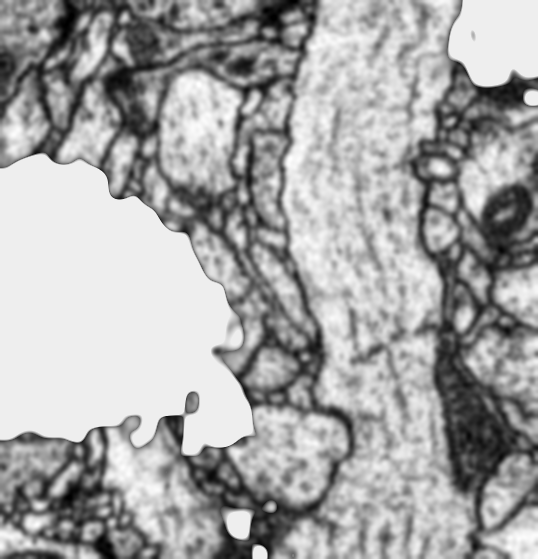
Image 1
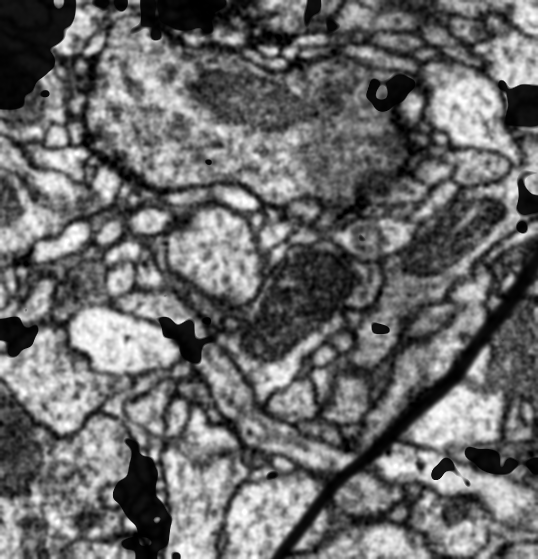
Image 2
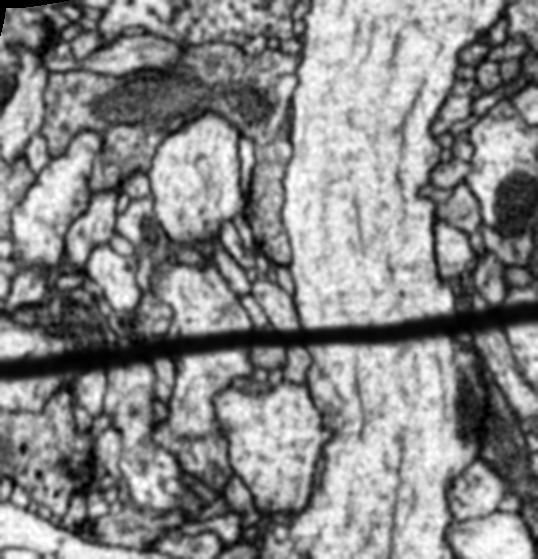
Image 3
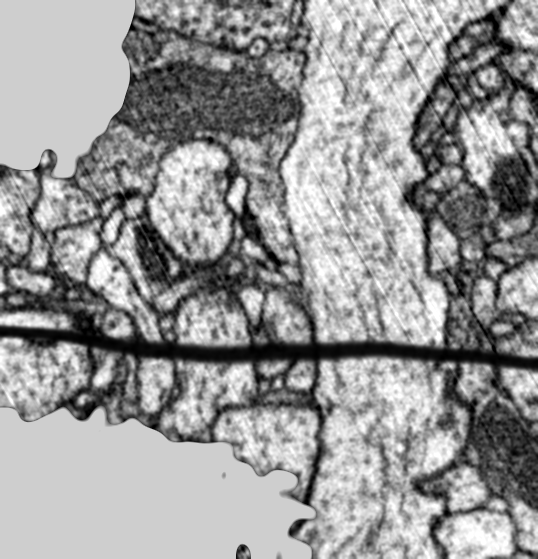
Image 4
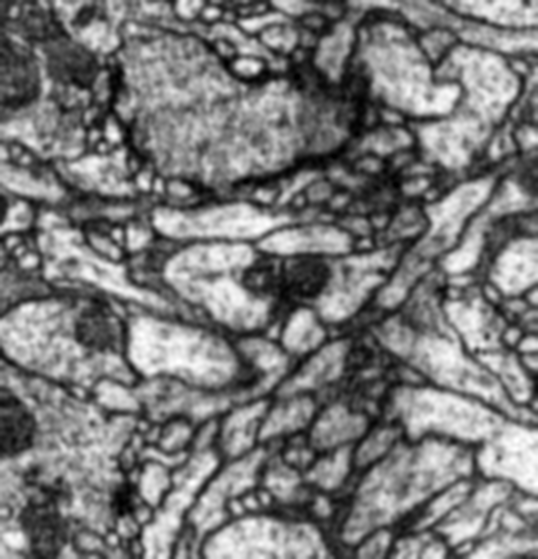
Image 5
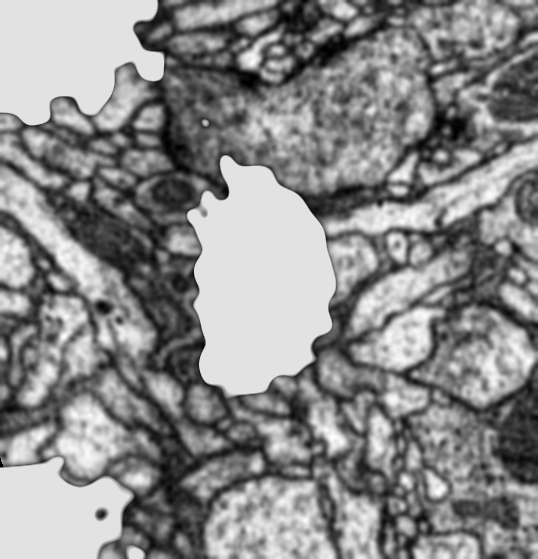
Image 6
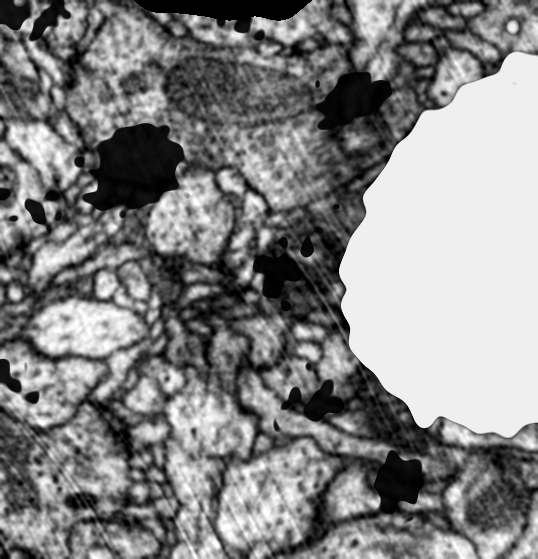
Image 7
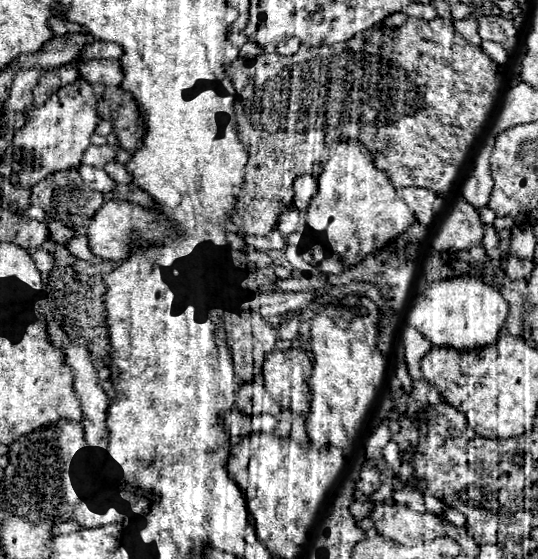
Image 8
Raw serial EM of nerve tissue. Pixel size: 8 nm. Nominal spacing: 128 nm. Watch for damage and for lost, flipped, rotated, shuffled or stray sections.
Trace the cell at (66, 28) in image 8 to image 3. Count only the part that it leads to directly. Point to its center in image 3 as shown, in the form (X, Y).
(495, 37)

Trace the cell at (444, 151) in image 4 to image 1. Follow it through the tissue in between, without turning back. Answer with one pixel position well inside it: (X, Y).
(459, 138)

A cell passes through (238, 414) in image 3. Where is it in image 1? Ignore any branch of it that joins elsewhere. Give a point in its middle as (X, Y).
(284, 452)

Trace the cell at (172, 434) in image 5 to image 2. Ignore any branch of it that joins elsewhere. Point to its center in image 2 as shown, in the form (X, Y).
(196, 392)

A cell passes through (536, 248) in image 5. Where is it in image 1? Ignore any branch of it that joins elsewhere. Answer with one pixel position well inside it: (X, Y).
(529, 292)

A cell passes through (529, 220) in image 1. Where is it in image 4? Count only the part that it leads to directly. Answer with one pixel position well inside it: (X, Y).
(496, 150)

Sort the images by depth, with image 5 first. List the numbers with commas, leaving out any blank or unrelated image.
5, 6, 2, 7, 8, 4, 3, 1

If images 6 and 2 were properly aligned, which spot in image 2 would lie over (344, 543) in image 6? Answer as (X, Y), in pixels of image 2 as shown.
(210, 557)

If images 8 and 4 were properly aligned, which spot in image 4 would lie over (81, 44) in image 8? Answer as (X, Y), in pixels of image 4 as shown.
(460, 44)

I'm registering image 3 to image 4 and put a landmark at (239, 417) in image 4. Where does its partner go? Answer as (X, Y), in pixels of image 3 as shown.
(236, 414)

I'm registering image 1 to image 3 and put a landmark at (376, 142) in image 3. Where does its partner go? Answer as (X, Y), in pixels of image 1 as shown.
(374, 123)

